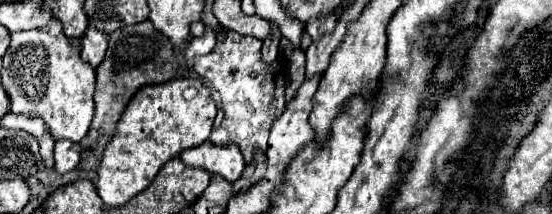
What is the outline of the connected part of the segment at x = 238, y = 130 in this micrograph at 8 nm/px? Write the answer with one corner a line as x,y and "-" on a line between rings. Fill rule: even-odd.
221,28
217,32
215,48
205,56
195,58
193,70
201,74
203,78
207,78
221,94
221,108
225,116
221,126
211,132
209,140
215,144
235,142
241,148
245,162
251,162
255,148
261,148
261,150
267,148
271,122
285,108
285,86
287,86
285,58
275,62
275,66
263,64
261,40

